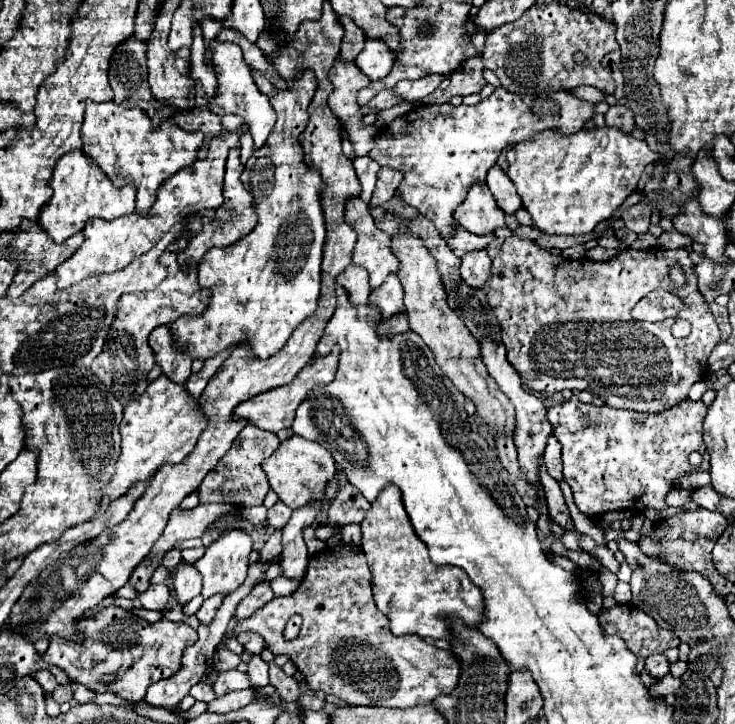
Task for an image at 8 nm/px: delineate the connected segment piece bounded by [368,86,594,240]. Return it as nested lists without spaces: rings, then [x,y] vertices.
[[[500,86],[476,106],[452,106],[450,102],[416,106],[412,112],[390,122],[384,134],[376,136],[376,148],[372,148],[368,156],[380,166],[402,172],[404,178],[394,198],[416,208],[440,230],[440,236],[448,240],[460,228],[454,210],[464,202],[474,182],[486,182],[486,174],[496,164],[502,148],[522,142],[544,128],[558,128],[562,134],[574,134],[592,116],[592,104],[578,100],[566,90],[542,92],[530,98]]]

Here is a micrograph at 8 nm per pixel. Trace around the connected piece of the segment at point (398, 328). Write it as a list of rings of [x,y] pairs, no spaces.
[[[406,314],[396,316],[396,318],[392,318],[388,324],[382,322],[382,324],[378,326],[378,332],[380,332],[380,334],[386,334],[386,336],[394,336],[394,334],[400,334],[400,332],[406,332],[406,330],[408,330]]]

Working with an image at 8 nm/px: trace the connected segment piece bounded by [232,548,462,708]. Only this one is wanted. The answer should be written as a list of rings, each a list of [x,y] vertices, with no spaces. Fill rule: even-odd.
[[[326,548],[324,552],[314,554],[308,562],[306,576],[302,578],[298,590],[290,596],[270,600],[258,612],[240,620],[234,626],[232,634],[238,636],[240,632],[258,632],[274,654],[290,656],[290,660],[302,672],[304,680],[312,690],[334,694],[336,698],[344,700],[348,706],[408,708],[408,706],[430,704],[436,696],[450,694],[456,688],[462,672],[462,664],[452,650],[430,646],[420,636],[412,636],[412,634],[394,636],[390,632],[388,618],[382,612],[378,612],[374,604],[372,588],[370,588],[370,568],[360,548],[342,548],[342,550]],[[294,614],[300,614],[304,618],[304,624],[300,628],[298,638],[286,642],[282,638],[282,630]]]

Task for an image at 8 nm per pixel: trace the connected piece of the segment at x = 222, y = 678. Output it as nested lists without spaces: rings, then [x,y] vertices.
[[[228,670],[228,672],[218,672],[218,680],[214,682],[214,692],[216,696],[224,696],[232,690],[244,690],[250,688],[248,684],[248,674],[238,672],[238,670]]]

